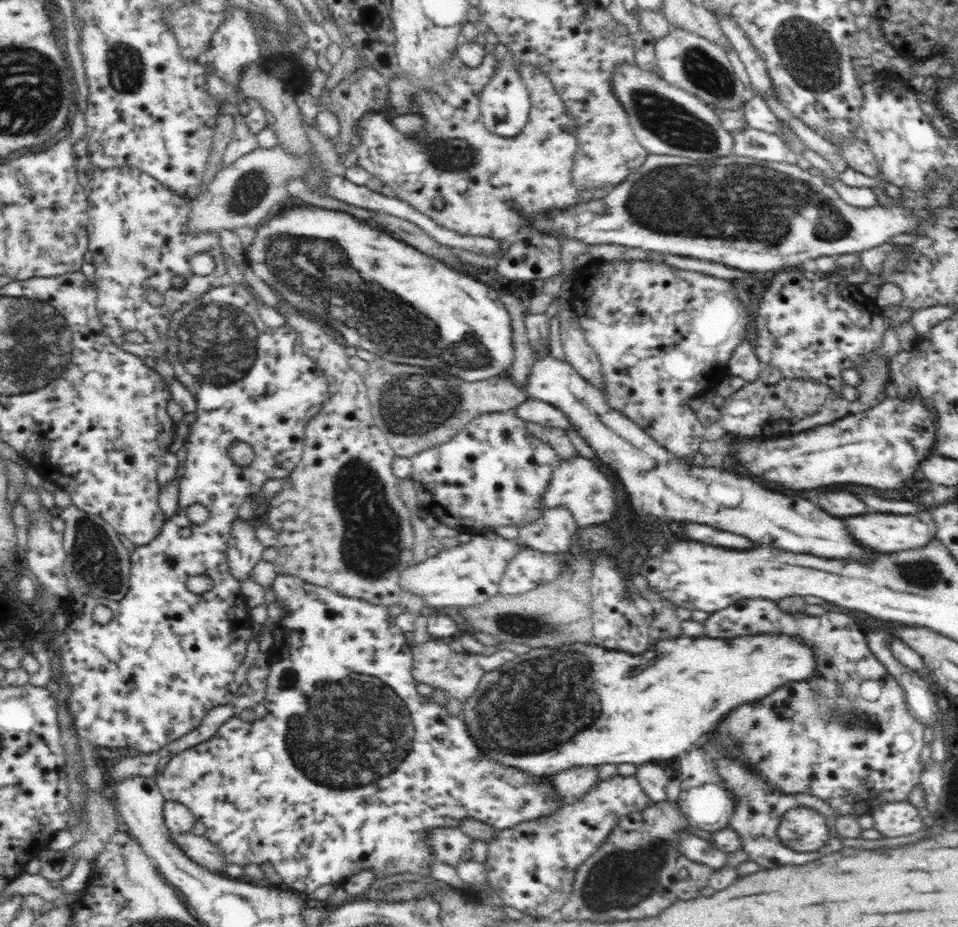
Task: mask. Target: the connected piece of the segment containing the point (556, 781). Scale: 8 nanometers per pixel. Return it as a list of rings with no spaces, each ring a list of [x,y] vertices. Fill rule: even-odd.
[[[574,766],[550,778],[558,799],[568,803],[568,798],[580,798],[598,784],[597,766]]]

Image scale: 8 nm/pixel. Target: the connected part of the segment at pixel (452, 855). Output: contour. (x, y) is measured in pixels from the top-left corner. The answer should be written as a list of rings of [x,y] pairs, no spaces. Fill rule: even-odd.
[[[458,827],[428,830],[424,839],[428,841],[430,851],[434,853],[436,860],[453,867],[462,861],[462,854],[470,850],[470,844],[473,841]]]

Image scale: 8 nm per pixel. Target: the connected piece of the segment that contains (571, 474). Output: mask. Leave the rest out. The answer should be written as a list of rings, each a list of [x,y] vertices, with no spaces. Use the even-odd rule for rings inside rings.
[[[576,454],[572,458],[562,459],[552,472],[549,488],[540,497],[542,497],[542,502],[540,502],[542,510],[555,506],[566,507],[570,510],[578,531],[590,525],[599,525],[612,520],[620,508],[620,502],[610,478],[600,470],[598,463],[590,455]]]

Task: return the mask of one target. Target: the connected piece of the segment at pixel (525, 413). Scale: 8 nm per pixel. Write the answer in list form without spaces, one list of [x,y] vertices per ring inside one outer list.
[[[529,398],[526,402],[517,406],[514,412],[518,415],[518,418],[538,425],[560,428],[564,431],[572,427],[568,417],[560,409],[544,401]]]

